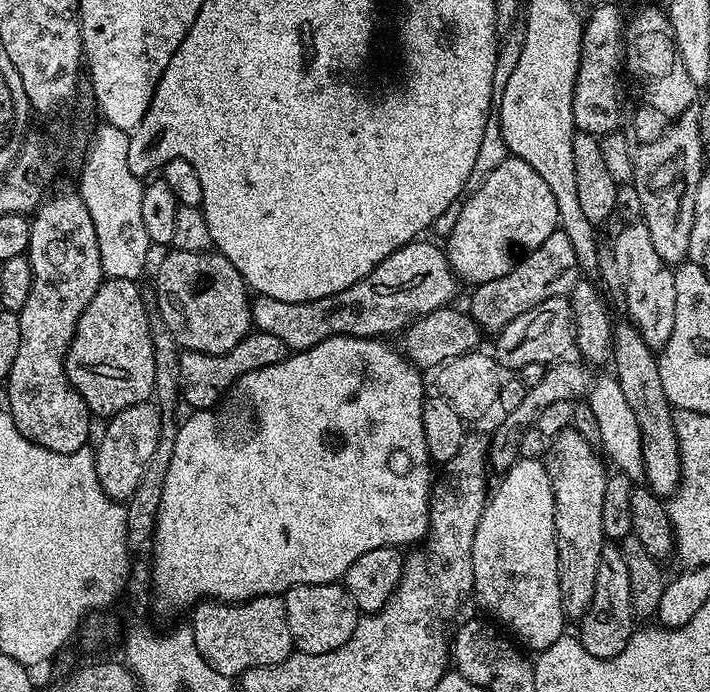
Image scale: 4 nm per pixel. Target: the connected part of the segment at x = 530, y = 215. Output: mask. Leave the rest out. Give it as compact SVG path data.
M511 154L504 159L502 166L494 166L488 177L481 184L475 185L474 191L476 193L472 197L469 195L459 205L454 226L446 237L446 255L452 271L461 281L469 280L469 285L472 286L502 278L502 274L509 272L521 256L542 246L542 242L546 242L546 238L557 231L561 202L552 188L546 186L542 174L538 174L538 170L530 166L530 162Z

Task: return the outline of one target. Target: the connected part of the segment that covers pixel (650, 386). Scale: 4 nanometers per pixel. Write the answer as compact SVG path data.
M630 322L617 323L612 329L612 359L616 364L614 375L622 386L622 394L626 402L634 410L638 418L640 431L640 462L642 476L647 487L661 498L671 497L680 485L680 447L672 421L674 409L668 403L666 390L662 390L662 374L657 353L638 334L636 327Z

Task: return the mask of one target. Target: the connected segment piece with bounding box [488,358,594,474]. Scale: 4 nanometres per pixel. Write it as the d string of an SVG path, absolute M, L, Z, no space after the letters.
M565 358L545 367L542 382L538 382L538 386L529 388L526 398L522 398L522 403L514 410L503 413L499 417L501 419L500 425L493 432L490 432L488 462L493 473L503 473L512 463L521 459L520 442L522 434L535 425L538 414L546 406L550 406L550 402L558 402L559 400L573 401L580 397L587 397L588 389L592 387L594 379L593 373L588 372L591 372L589 365L579 358Z

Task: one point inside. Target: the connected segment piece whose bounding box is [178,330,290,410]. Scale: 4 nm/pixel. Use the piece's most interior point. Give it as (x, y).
(205, 380)

